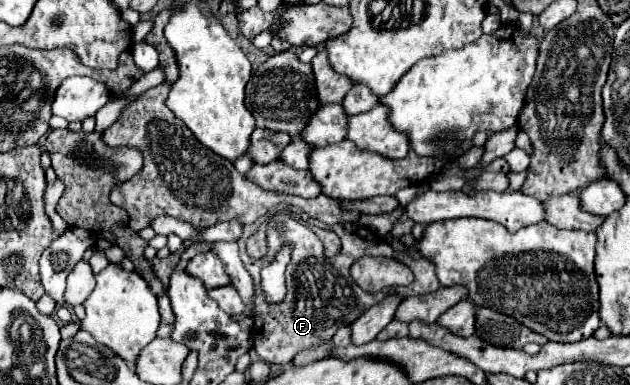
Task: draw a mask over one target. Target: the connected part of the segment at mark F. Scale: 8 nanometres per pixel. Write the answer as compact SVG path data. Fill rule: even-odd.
M284 215L282 221L286 223L286 233L278 233L274 231L274 223L268 225L268 253L262 259L252 259L246 255L244 243L250 237L250 233L257 231L258 227L265 221L265 216L258 218L252 225L244 227L242 237L238 239L238 247L240 247L240 257L244 261L244 267L250 271L250 275L254 277L254 289L256 289L256 311L258 317L254 321L256 331L252 331L252 347L256 351L256 355L266 361L266 363L288 363L294 359L294 355L298 351L302 351L304 347L316 347L320 343L328 343L332 341L334 333L340 327L348 327L352 325L366 309L370 309L372 305L376 305L376 301L380 301L384 295L380 293L364 293L350 277L348 269L350 265L364 257L364 255L374 255L374 257L394 257L396 261L402 261L404 265L408 265L414 273L414 283L410 285L410 295L424 295L424 293L432 293L440 287L438 279L436 279L436 267L432 261L428 261L424 255L420 255L420 251L412 245L406 247L406 251L396 251L392 249L384 239L380 239L376 233L372 233L370 229L358 225L358 223L338 223L334 227L330 227L342 241L342 251L340 255L326 259L324 255L324 247L320 243L320 239L316 237L316 233L312 233L308 229L306 223L292 219L290 215ZM282 239L290 239L290 243L294 245L294 257L286 269L286 297L280 305L268 305L262 289L260 289L260 269L264 267L264 263L268 263L274 257L274 249L280 249Z

